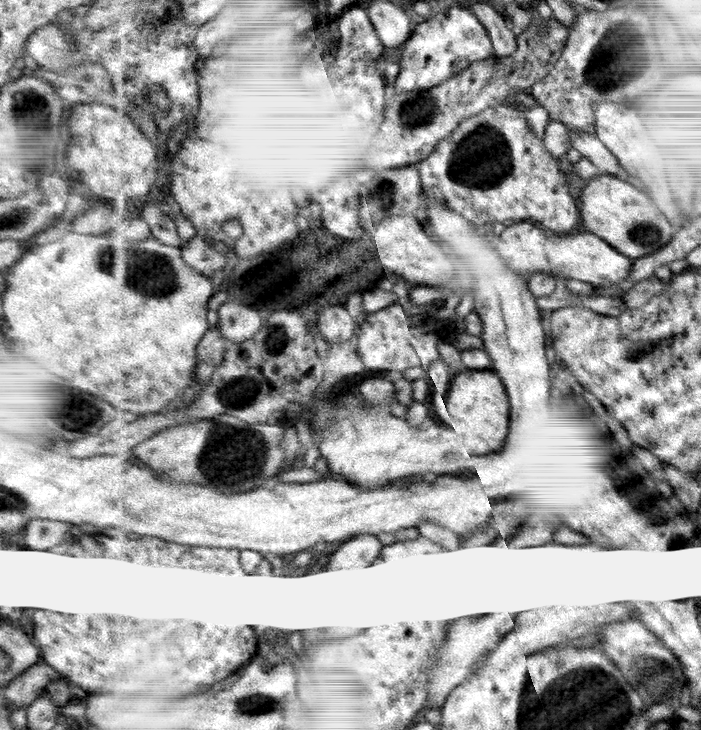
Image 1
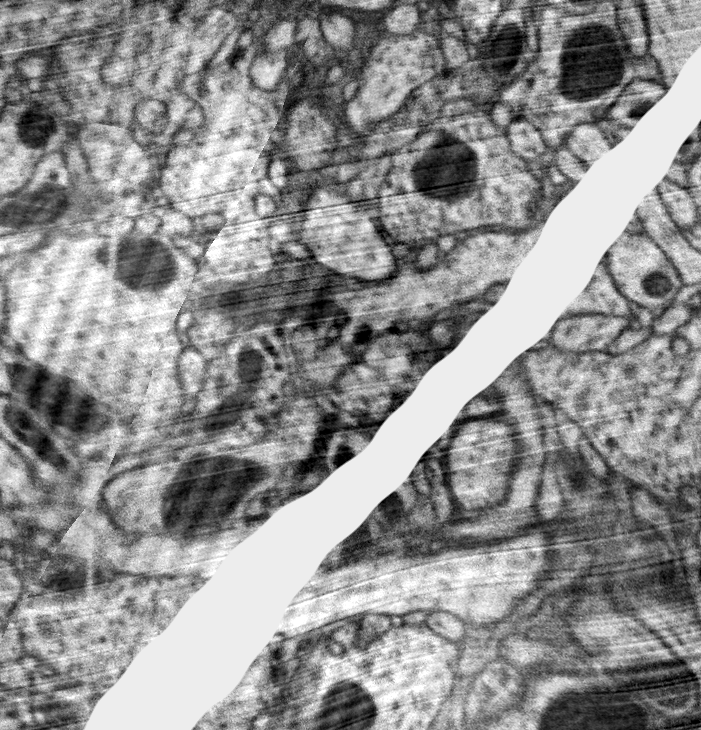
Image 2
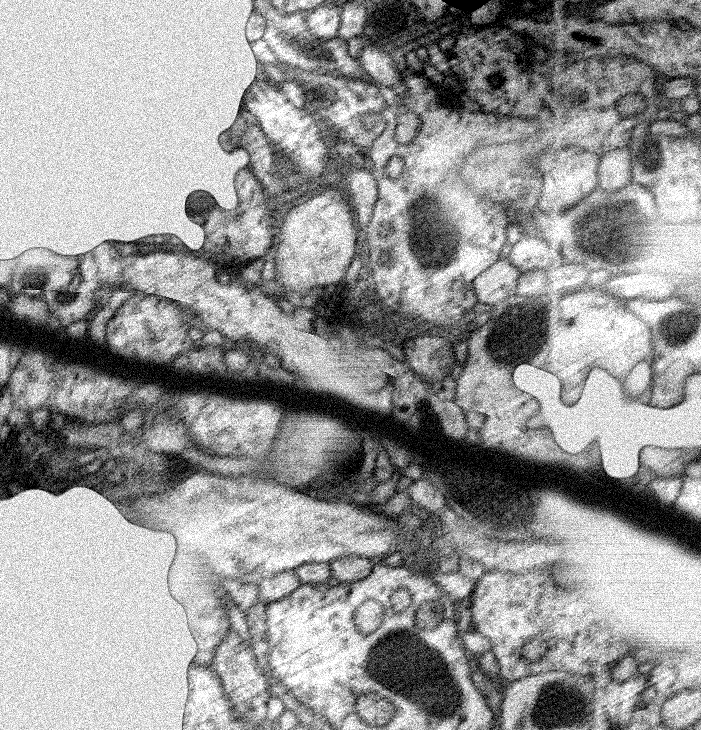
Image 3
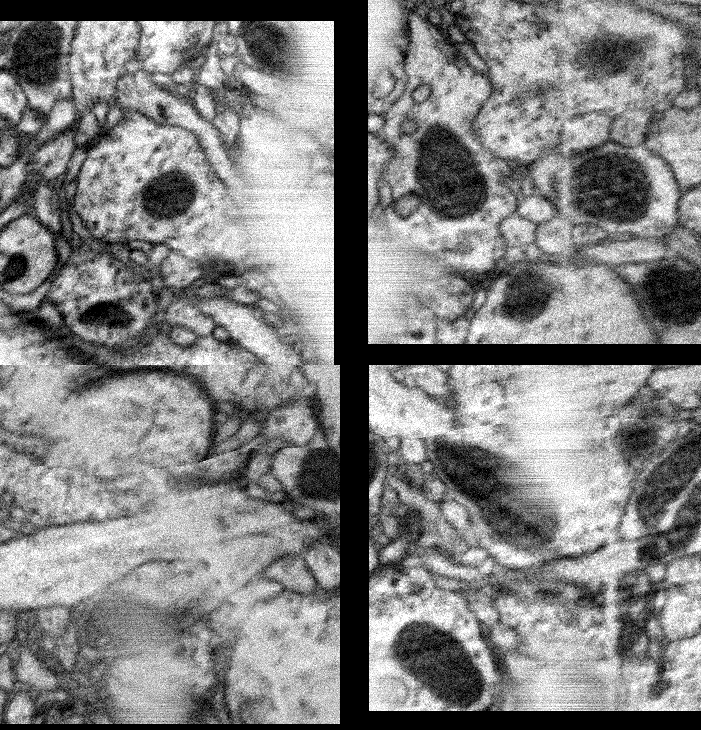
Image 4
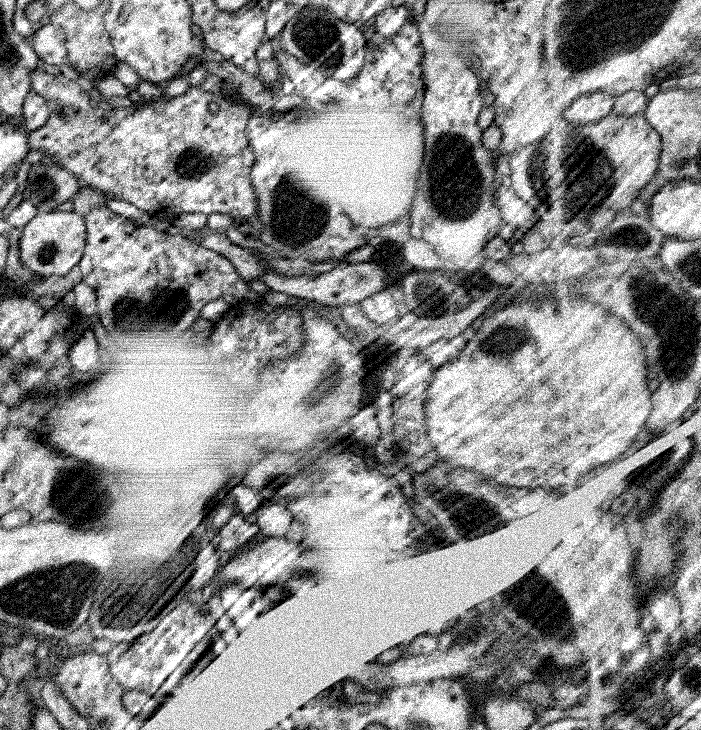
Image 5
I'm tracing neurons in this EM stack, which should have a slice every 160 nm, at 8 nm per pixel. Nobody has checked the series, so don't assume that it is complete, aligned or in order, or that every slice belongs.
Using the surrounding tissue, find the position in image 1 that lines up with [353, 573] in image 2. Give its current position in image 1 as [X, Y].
[338, 494]

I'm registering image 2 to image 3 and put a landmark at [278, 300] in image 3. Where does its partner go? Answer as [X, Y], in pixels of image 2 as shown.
[368, 285]

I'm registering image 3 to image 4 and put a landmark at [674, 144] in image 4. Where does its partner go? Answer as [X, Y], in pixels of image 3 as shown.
[666, 177]

